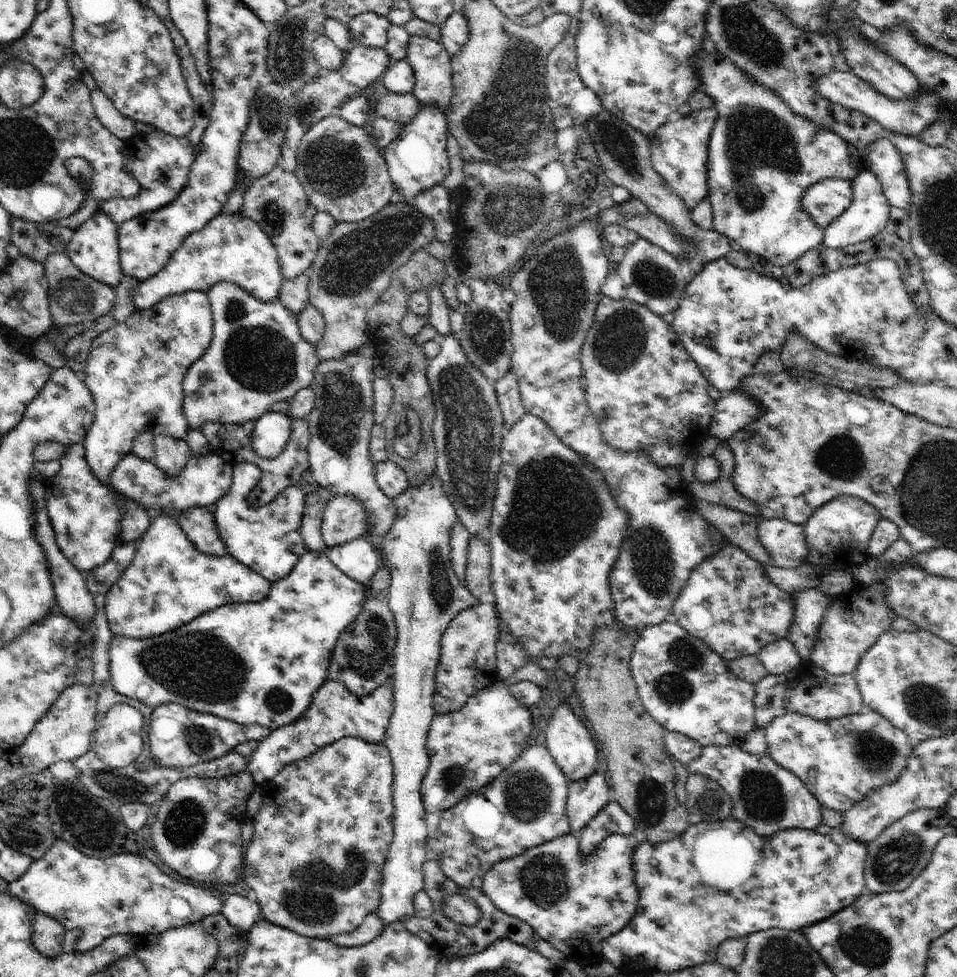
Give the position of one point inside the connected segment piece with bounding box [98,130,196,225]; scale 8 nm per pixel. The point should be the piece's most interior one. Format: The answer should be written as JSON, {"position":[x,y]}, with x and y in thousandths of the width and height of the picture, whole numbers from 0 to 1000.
{"position":[168,167]}

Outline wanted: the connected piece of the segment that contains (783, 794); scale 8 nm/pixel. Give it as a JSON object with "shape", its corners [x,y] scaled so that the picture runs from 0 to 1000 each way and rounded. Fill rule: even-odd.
{"shape":[[[771,763],[735,765],[728,777],[718,785],[721,791],[731,791],[750,799],[764,815],[765,838],[787,847],[801,857],[822,847],[851,849],[859,842],[858,823],[829,790],[817,786],[803,772],[785,772]]]}

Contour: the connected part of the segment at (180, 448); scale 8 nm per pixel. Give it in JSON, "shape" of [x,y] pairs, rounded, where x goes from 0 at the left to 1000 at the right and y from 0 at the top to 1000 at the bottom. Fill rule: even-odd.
{"shape":[[[176,445],[162,446],[162,470],[165,479],[178,487],[189,484],[200,466],[200,459],[192,449]]]}

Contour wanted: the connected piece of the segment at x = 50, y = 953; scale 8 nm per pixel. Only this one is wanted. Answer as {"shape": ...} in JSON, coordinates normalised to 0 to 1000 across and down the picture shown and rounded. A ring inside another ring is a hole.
{"shape":[[[38,934],[32,946],[32,963],[38,972],[50,982],[65,981],[65,965],[70,952],[67,947],[46,934]]]}

